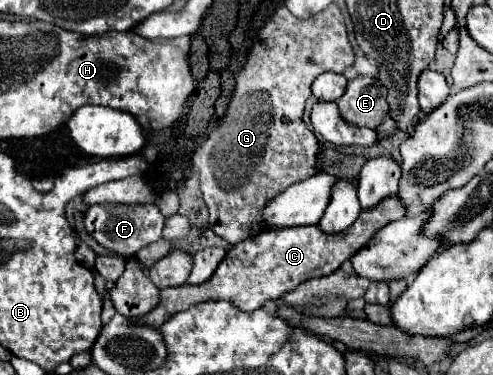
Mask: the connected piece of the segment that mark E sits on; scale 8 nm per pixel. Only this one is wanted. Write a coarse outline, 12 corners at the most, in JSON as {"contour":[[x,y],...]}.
{"contour":[[370,76],[350,80],[336,104],[356,126],[378,128],[386,88]]}

